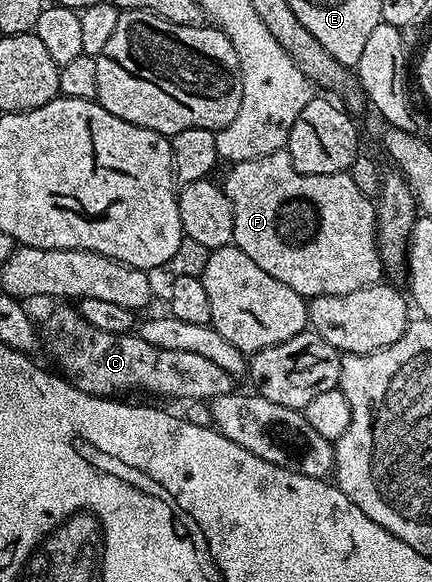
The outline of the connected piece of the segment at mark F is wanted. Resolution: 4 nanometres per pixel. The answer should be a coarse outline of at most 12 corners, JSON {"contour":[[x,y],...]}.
{"contour":[[286,150],[231,164],[233,243],[305,298],[384,279],[375,204]]}

